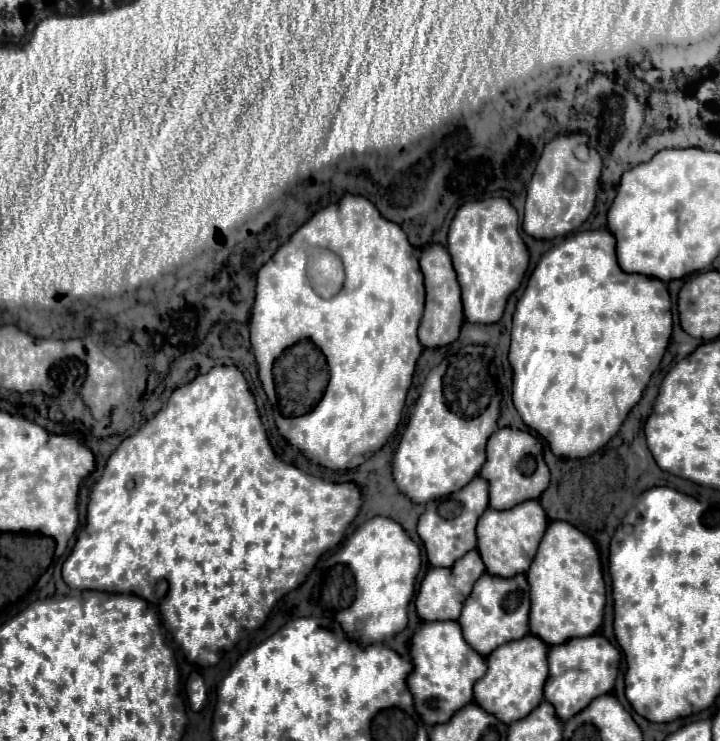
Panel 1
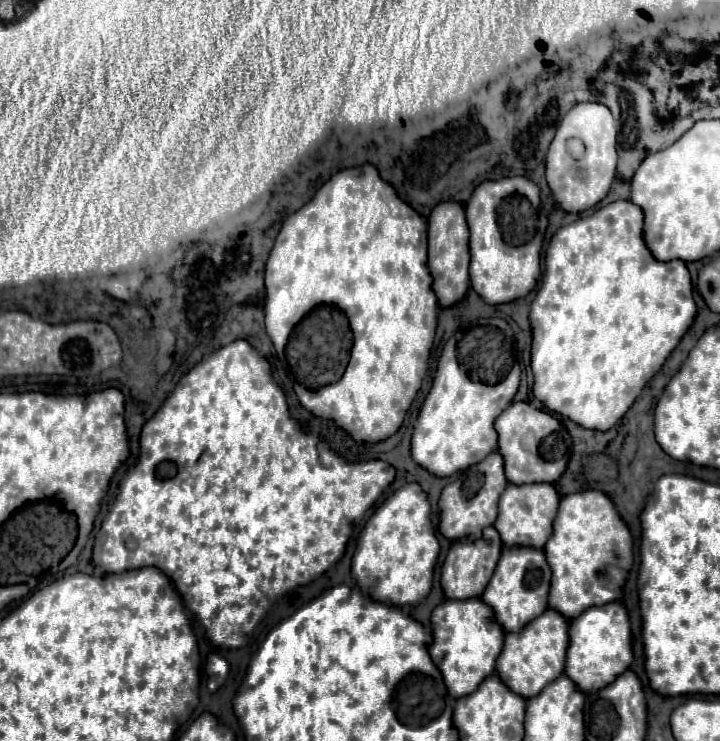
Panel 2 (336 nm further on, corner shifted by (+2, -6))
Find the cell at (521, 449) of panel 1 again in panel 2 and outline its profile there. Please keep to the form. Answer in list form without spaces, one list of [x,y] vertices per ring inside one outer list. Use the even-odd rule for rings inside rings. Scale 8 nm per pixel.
[[[512,402],[496,420],[498,430],[498,452],[504,456],[506,478],[512,484],[530,484],[530,482],[556,482],[558,476],[566,470],[570,458],[570,438],[566,436],[564,424],[548,412],[534,408],[528,402]]]

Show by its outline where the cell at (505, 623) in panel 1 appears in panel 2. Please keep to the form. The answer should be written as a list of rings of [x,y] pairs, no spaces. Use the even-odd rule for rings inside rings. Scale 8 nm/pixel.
[[[510,546],[504,548],[498,568],[482,594],[482,600],[494,610],[496,622],[506,632],[518,632],[522,626],[526,626],[548,608],[550,578],[552,572],[542,550],[530,546]]]

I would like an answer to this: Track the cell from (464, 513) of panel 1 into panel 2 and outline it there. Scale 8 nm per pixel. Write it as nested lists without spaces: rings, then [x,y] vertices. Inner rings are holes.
[[[492,452],[486,460],[482,460],[482,464],[474,464],[474,468],[460,472],[440,496],[440,532],[448,540],[478,538],[486,526],[494,524],[498,514],[498,498],[506,486],[508,480],[504,476],[504,460],[500,452]]]

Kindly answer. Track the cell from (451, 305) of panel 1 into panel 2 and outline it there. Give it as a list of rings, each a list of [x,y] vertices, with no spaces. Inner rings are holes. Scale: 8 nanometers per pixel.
[[[440,202],[434,206],[428,218],[428,268],[434,278],[434,292],[440,300],[440,306],[450,306],[458,302],[468,290],[468,224],[464,206],[460,202]]]

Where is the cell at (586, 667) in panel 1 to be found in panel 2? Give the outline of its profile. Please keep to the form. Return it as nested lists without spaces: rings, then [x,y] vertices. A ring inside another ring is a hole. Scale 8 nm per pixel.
[[[622,602],[594,606],[570,622],[570,646],[566,652],[566,676],[570,676],[582,692],[596,692],[612,684],[632,664],[632,630],[630,616]]]

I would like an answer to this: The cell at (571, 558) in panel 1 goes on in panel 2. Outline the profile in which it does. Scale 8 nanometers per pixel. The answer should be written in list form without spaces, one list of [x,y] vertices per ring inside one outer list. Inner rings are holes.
[[[594,490],[576,492],[574,496],[562,498],[558,516],[554,520],[554,534],[546,542],[544,554],[552,568],[552,588],[548,596],[548,606],[564,614],[568,620],[580,616],[590,606],[602,606],[602,604],[618,600],[622,596],[622,588],[616,580],[616,570],[620,570],[622,566],[622,586],[624,586],[628,572],[634,566],[634,542],[632,542],[626,522],[614,508],[614,502],[604,492],[594,492]]]

